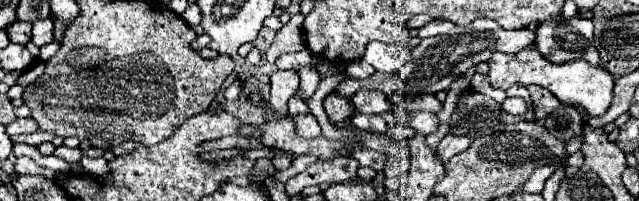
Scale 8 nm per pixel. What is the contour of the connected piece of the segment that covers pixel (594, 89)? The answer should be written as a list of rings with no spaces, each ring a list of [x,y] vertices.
[[[526,48],[518,54],[494,52],[488,66],[490,66],[488,78],[490,78],[490,84],[494,88],[506,90],[514,84],[522,84],[522,86],[538,84],[538,86],[550,90],[560,102],[570,104],[570,106],[578,106],[584,112],[588,112],[590,116],[602,116],[614,100],[614,78],[612,78],[612,74],[608,74],[604,68],[594,68],[584,60],[572,60],[566,64],[552,64],[546,58],[542,58],[536,48]]]

